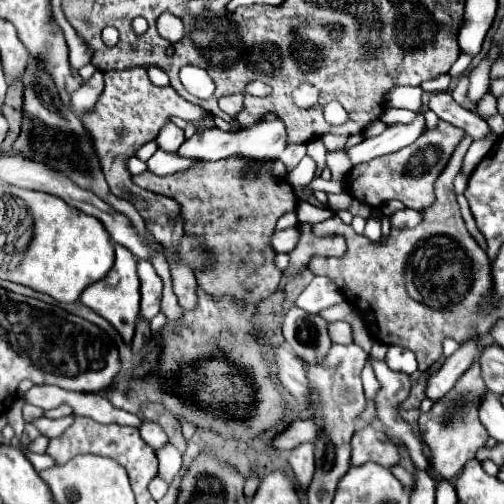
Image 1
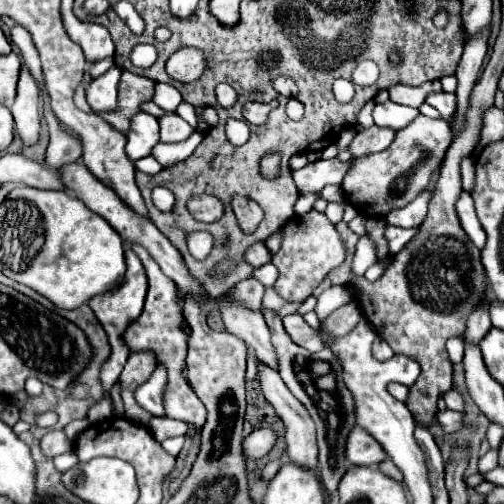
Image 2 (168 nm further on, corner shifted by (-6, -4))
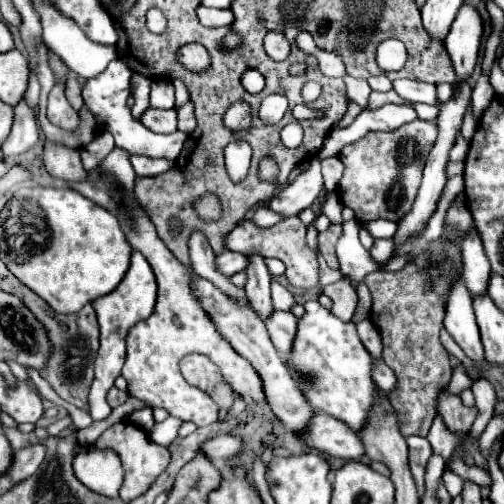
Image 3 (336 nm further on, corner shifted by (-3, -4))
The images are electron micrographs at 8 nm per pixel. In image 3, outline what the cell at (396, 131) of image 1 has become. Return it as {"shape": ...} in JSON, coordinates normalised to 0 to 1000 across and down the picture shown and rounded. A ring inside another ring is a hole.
{"shape":[[[623,310],[615,317],[615,333],[607,341],[599,341],[579,365],[571,365],[536,405],[536,417],[556,421],[563,429],[579,429],[599,421],[603,413],[615,413],[623,405],[623,397],[635,389],[643,369],[643,353],[639,353],[639,329],[635,329],[635,313]]]}

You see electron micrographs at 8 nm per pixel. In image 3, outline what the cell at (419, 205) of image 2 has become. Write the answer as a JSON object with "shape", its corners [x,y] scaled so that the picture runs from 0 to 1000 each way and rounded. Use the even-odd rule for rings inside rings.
{"shape":[[[909,270],[909,278],[905,278],[905,286],[901,286],[901,294],[897,294],[897,302],[893,302],[893,317],[897,321],[921,321],[921,313],[925,313],[925,306],[929,306],[929,286],[921,282],[921,274],[917,270]]]}

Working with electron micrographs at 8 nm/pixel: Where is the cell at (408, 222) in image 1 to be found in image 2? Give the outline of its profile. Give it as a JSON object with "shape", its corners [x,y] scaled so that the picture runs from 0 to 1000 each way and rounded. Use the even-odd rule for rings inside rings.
{"shape":[[[768,448],[764,452],[764,476],[772,480],[772,504],[788,504],[800,496],[800,488],[827,464],[827,452],[788,452],[788,448]]]}

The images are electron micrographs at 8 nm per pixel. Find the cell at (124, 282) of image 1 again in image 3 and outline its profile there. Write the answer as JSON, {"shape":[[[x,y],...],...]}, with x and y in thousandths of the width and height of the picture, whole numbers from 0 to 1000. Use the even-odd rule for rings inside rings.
{"shape":[[[278,500],[262,504],[258,532],[254,532],[246,556],[218,583],[198,587],[183,599],[190,627],[194,627],[194,643],[198,643],[198,694],[187,714],[187,758],[179,770],[179,825],[183,825],[183,833],[206,833],[222,817],[222,810],[210,798],[210,782],[226,766],[226,754],[238,746],[238,734],[242,734],[242,722],[250,710],[246,671],[270,639],[278,639],[302,623],[306,599],[310,599],[310,552],[302,544],[298,524],[290,520],[290,512]]]}

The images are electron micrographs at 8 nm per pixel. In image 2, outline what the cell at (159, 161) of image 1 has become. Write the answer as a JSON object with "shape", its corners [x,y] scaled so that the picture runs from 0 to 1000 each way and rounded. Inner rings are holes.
{"shape":[[[292,310],[292,313],[280,313],[280,317],[272,317],[268,321],[268,333],[276,337],[276,341],[288,341],[288,345],[312,345],[312,341],[319,341],[319,325],[304,313],[304,310]]]}

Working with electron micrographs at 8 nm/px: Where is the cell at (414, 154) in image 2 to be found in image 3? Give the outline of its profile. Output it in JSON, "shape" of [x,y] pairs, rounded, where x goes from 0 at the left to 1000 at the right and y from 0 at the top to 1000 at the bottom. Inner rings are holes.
{"shape":[[[821,238],[782,262],[730,266],[730,274],[690,286],[675,302],[687,333],[671,385],[679,405],[694,409],[706,421],[706,437],[714,444],[746,433],[790,440],[817,413],[833,373],[841,321],[865,282],[865,266],[869,250],[861,242]]]}

